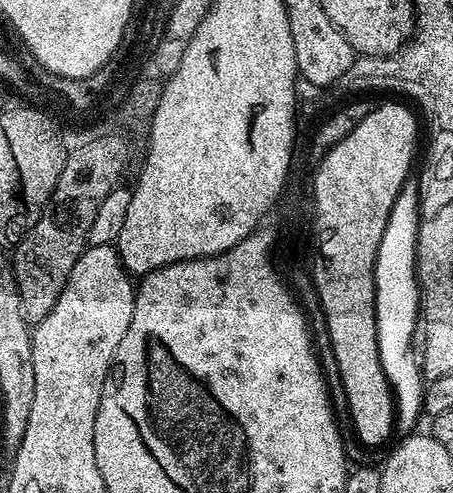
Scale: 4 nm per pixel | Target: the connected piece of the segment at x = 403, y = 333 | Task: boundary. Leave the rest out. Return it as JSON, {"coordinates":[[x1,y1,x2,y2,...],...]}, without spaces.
{"coordinates":[[408,177,401,193,397,193,397,201,393,201,393,213,389,213,389,225,385,225,385,237,381,237,381,245,375,262,375,316,377,317,377,349,381,353,381,365,385,369,385,377,391,386,391,394,395,396,396,432,400,436,412,434,418,427,417,421,422,418,423,388,425,380,419,370,417,351,413,344,417,339,419,321,419,280,417,278,417,256,415,247,419,243,419,180]]}

